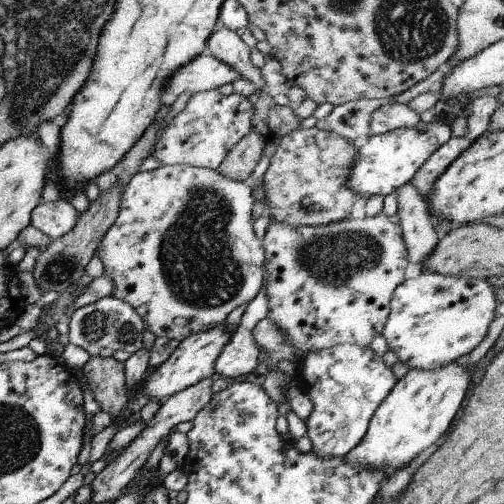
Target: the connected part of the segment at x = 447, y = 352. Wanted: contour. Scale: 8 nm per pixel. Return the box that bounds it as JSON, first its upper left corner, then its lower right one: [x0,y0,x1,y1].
[381,272,495,370]

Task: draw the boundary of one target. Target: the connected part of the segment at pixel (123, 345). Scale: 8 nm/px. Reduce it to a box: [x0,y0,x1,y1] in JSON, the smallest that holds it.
[68,295,145,362]

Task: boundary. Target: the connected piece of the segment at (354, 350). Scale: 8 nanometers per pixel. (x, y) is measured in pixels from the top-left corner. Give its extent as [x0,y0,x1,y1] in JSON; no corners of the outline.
[297,344,396,457]

